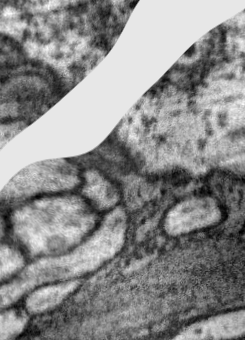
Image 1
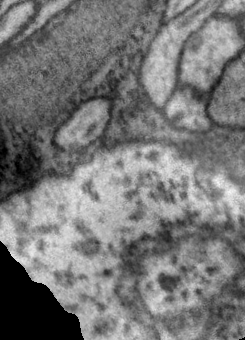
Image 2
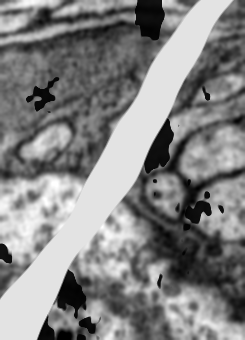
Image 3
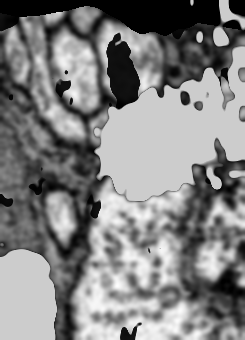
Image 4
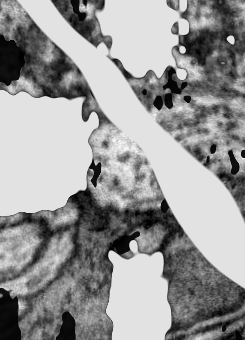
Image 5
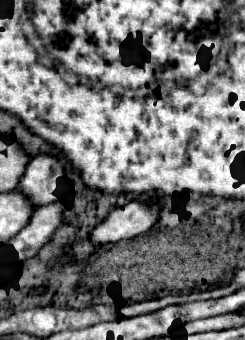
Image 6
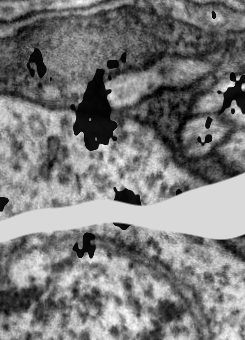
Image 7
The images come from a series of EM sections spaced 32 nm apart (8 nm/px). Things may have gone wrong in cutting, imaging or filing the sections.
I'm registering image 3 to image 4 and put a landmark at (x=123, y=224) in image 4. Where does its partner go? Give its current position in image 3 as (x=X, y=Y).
(x=54, y=200)

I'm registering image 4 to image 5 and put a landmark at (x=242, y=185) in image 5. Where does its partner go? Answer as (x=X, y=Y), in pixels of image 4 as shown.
(x=66, y=269)

